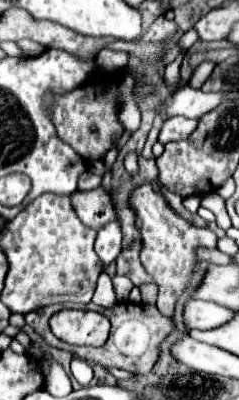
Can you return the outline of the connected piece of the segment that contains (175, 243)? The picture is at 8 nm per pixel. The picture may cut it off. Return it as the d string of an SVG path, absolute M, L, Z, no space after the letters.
M144 183L134 189L134 193L130 195L130 207L134 211L136 229L142 235L142 251L146 255L146 269L156 279L156 285L160 289L156 307L158 307L158 311L162 311L162 315L172 317L176 297L182 293L182 289L190 277L190 271L192 271L194 263L198 261L194 257L196 247L200 247L200 245L216 247L216 235L210 229L200 229L200 227L188 223L184 217L180 217L168 205L164 195L154 191L150 183Z

